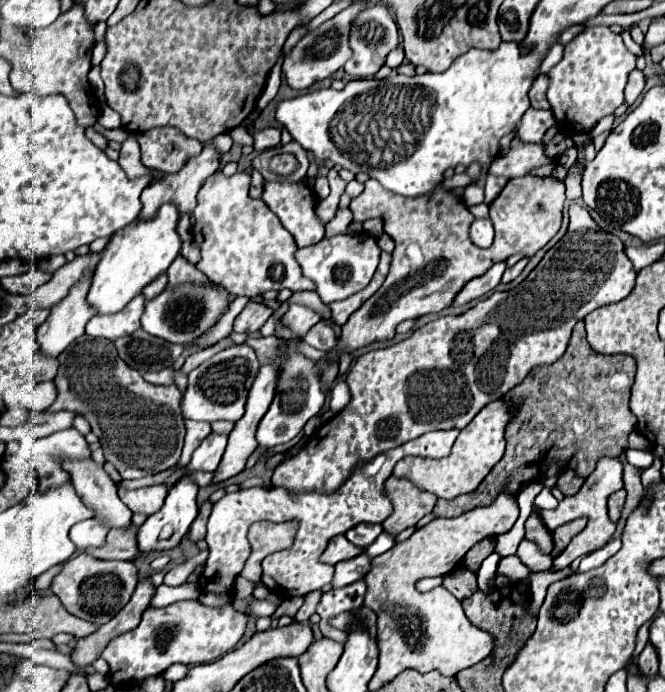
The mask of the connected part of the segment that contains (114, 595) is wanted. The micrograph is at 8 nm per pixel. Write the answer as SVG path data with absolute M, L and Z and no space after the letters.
M86 552L74 556L68 560L64 570L54 578L52 582L52 592L60 598L66 610L70 614L90 620L96 626L106 624L112 620L124 604L130 600L134 588L136 588L136 566L132 562L120 562L120 560L98 560Z

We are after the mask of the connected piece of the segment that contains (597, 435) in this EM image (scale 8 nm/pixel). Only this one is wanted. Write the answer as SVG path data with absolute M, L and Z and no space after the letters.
M584 321L578 322L566 354L550 366L534 368L530 376L526 376L526 380L518 384L518 388L512 388L502 398L506 404L518 410L518 414L506 426L506 454L502 456L502 460L490 470L490 474L482 480L482 484L474 492L462 494L454 500L438 500L434 506L436 518L454 518L472 508L490 506L498 498L500 492L508 492L512 496L512 492L520 492L524 486L528 486L536 478L546 478L546 472L552 464L558 464L560 472L574 470L576 476L588 478L602 456L616 458L622 452L626 452L628 434L636 426L636 418L628 408L632 382L634 382L634 358L624 356L624 354L602 356L594 352L590 344L586 342Z

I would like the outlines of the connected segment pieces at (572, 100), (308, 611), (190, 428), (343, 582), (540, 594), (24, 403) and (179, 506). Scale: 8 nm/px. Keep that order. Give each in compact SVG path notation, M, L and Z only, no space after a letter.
M604 26L580 32L570 44L566 44L564 58L548 72L550 86L546 98L554 110L558 130L566 136L584 134L592 130L600 118L614 114L624 102L626 78L634 68L636 58L626 50L620 34L614 34Z
M314 590L314 592L310 592L308 596L304 596L304 604L302 604L302 608L298 610L298 614L294 616L294 620L298 620L298 622L306 622L306 620L316 612L316 606L318 606L322 594L324 594L322 590Z
M186 422L186 442L184 442L184 450L182 450L182 458L178 460L178 466L184 468L190 458L192 458L192 452L202 444L202 440L212 432L210 428L210 422Z
M364 552L360 556L354 556L352 560L338 562L336 574L332 578L332 588L342 588L356 580L362 580L368 570L370 570L370 558Z
M570 566L564 568L564 570L550 568L550 570L544 570L544 572L532 572L530 574L530 590L534 592L534 608L532 608L532 612L536 612L542 606L542 600L546 596L548 586L562 580L562 578L566 578L566 576L570 576L572 572L574 570Z
M52 382L24 384L16 392L16 402L26 410L46 410L56 400L56 388Z
M188 476L184 480L180 480L176 486L172 486L168 490L168 496L164 500L164 506L152 514L138 530L138 550L142 554L150 554L150 552L164 552L170 550L174 546L180 544L180 540L186 536L190 524L194 522L196 514L198 514L198 504L196 504L196 494L198 494L198 484Z

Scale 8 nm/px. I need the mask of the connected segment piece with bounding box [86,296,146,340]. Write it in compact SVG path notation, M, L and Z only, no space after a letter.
M136 296L126 304L126 308L114 316L94 316L86 324L86 334L90 336L106 336L108 340L118 340L122 336L130 336L140 328L140 318L144 314L144 296Z

